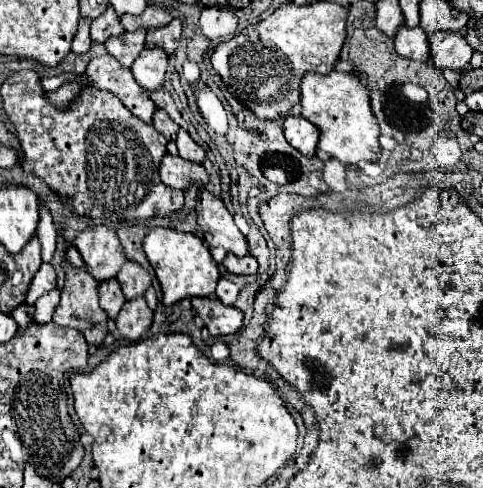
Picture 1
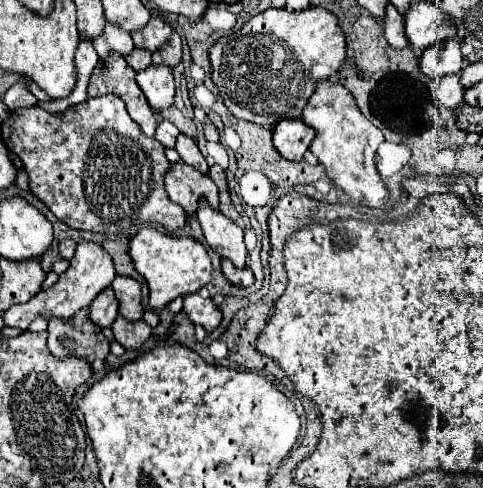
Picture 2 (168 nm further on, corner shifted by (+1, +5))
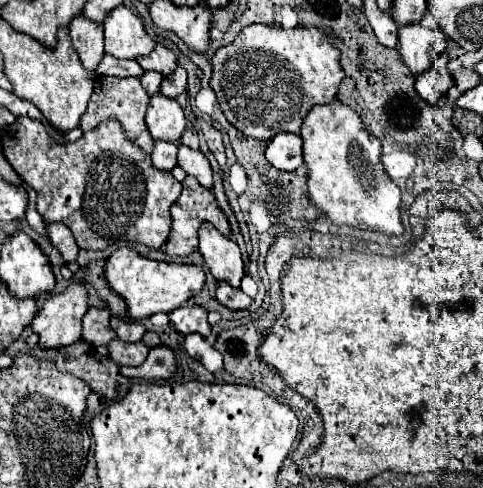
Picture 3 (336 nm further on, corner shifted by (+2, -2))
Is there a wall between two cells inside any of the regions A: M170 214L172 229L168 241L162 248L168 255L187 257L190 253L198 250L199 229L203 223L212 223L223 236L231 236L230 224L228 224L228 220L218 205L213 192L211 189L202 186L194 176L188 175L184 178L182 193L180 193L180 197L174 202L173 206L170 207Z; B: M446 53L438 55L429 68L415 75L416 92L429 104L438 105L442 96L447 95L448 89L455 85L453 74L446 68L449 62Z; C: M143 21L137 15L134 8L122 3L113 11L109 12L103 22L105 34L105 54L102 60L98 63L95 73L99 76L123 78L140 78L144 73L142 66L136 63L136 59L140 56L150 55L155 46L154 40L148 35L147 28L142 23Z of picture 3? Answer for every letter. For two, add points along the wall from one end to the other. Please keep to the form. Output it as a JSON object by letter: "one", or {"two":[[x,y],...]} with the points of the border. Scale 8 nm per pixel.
{"A":"one","B":"one","C":{"two":[[105,53],[109,53],[115,58],[135,59]]}}

